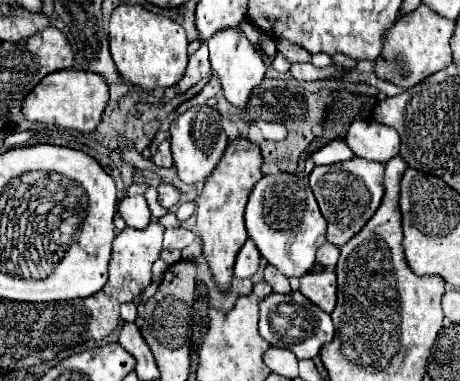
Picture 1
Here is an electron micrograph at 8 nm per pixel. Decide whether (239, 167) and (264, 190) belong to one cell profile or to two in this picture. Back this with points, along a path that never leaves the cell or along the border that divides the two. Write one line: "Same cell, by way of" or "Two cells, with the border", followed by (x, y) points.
Two cells, with the border (249, 237), (244, 220), (245, 207), (252, 188), (263, 176)

